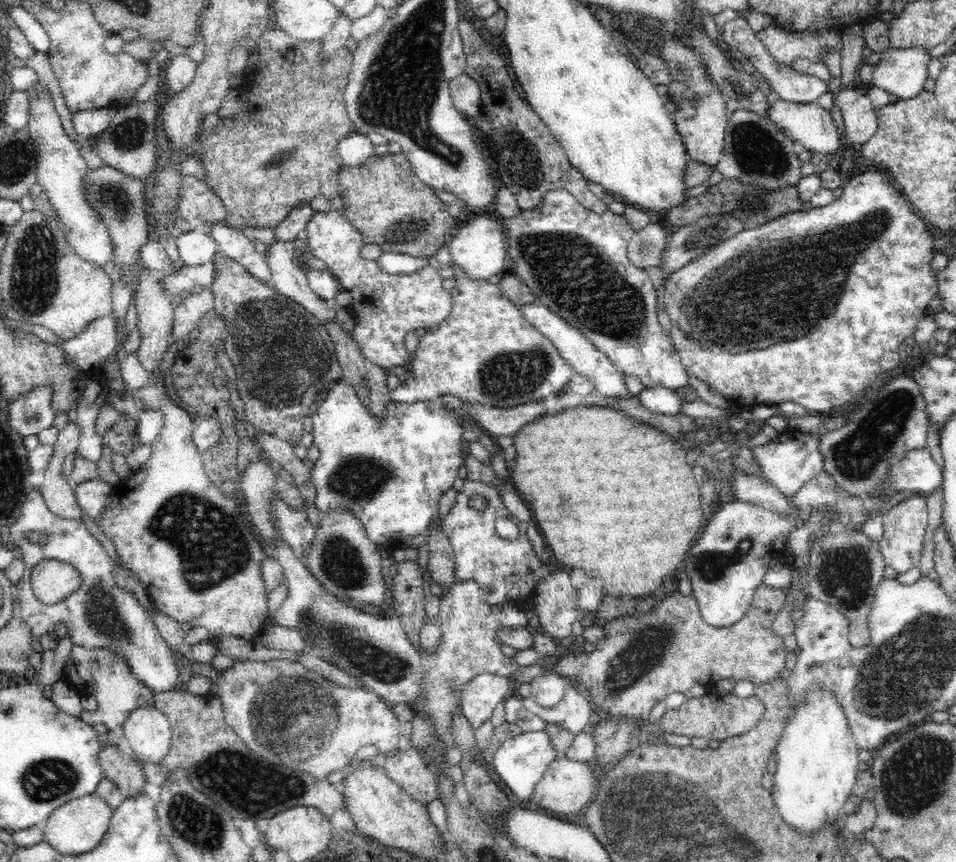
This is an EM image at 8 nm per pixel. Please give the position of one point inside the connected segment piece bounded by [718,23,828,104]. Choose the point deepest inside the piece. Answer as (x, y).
(785, 82)

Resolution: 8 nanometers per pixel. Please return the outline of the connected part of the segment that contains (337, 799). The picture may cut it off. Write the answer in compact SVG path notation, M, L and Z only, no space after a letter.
M168 691L163 693L156 693L155 697L155 706L160 712L164 713L168 717L168 722L172 727L172 742L171 747L169 748L168 754L161 760L160 766L162 770L168 774L172 773L174 769L178 766L183 766L184 769L188 769L188 774L190 774L191 785L200 792L204 793L210 800L216 801L216 804L220 804L221 807L235 820L248 820L252 818L254 821L257 821L260 818L271 819L273 815L277 812L286 811L287 808L292 808L293 806L300 805L307 807L316 807L323 815L326 815L328 819L334 815L334 810L336 808L345 809L345 804L343 803L343 791L341 787L338 787L334 784L331 784L327 779L317 779L312 776L312 774L304 773L302 771L294 771L289 767L276 766L272 762L268 762L268 759L265 759L263 756L256 754L248 745L236 734L236 731L232 730L232 727L228 726L228 723L225 722L224 718L224 709L222 704L222 699L218 695L194 695L189 691Z

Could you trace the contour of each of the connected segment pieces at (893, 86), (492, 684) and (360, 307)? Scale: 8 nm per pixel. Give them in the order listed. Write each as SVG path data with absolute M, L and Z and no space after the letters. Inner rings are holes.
M924 46L888 48L880 52L881 59L874 65L874 86L908 100L923 91L928 78L930 50Z
M484 673L475 676L470 683L464 686L460 710L464 713L468 722L472 723L472 729L476 730L482 722L490 719L494 708L498 706L498 702L503 702L510 695L508 692L510 682L509 677Z
M330 209L329 212L325 213L313 211L305 229L308 231L308 237L305 241L308 244L308 250L310 250L309 254L304 253L305 257L318 258L320 262L324 262L328 266L327 270L338 277L342 291L350 294L350 298L352 298L352 302L346 309L357 320L353 329L353 339L360 346L362 354L370 362L386 370L394 368L394 366L404 367L410 361L411 356L404 345L406 333L418 330L418 328L430 330L431 327L446 320L450 310L452 310L452 291L444 290L442 282L444 282L445 277L441 274L441 269L436 269L436 267L428 264L419 271L407 275L388 274L382 271L378 266L378 261L366 260L362 257L360 250L364 246L364 239L356 227L348 222L342 210Z

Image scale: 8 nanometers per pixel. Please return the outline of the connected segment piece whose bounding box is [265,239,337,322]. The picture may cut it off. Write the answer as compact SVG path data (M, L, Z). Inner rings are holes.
M279 241L267 245L265 261L278 293L303 306L320 322L336 322L336 308L314 293L307 282L306 268L294 262L294 242Z

